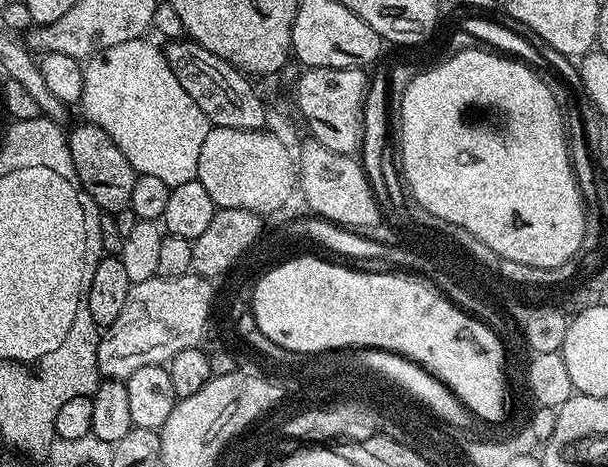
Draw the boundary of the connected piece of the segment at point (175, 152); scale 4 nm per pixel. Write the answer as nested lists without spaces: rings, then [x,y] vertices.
[[[140,37],[124,44],[116,44],[100,54],[95,54],[85,63],[80,108],[89,121],[104,128],[104,132],[112,136],[120,152],[128,156],[135,175],[156,176],[173,188],[197,179],[200,148],[204,144],[204,136],[208,136],[211,122],[196,101],[184,92],[183,85],[176,80],[163,51],[146,41],[145,37]]]

